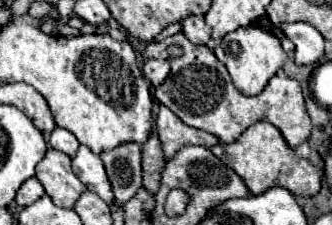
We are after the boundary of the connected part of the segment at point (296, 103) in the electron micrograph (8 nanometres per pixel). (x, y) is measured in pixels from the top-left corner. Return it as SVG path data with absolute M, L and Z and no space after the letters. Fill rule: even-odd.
M175 33L163 41L149 43L145 53L147 57L165 59L171 63L171 73L159 87L155 87L155 97L173 113L179 113L179 119L183 123L213 133L223 143L233 143L253 123L269 121L281 131L291 149L307 141L311 133L311 119L305 109L299 81L287 75L275 75L259 95L247 97L235 89L233 81L229 79L227 67L215 57L215 53L207 45L193 45L183 33ZM171 43L179 43L185 53L177 59L169 57L167 45Z

